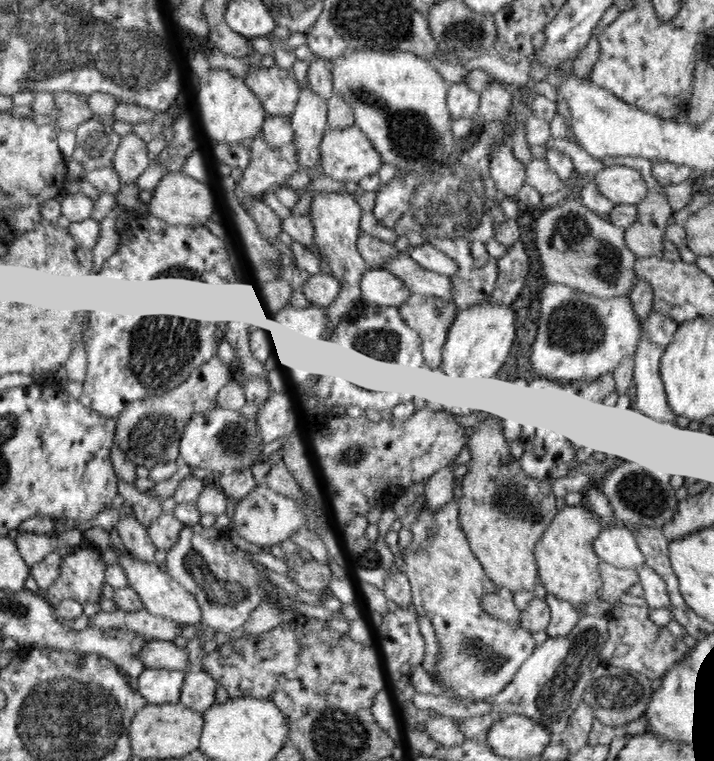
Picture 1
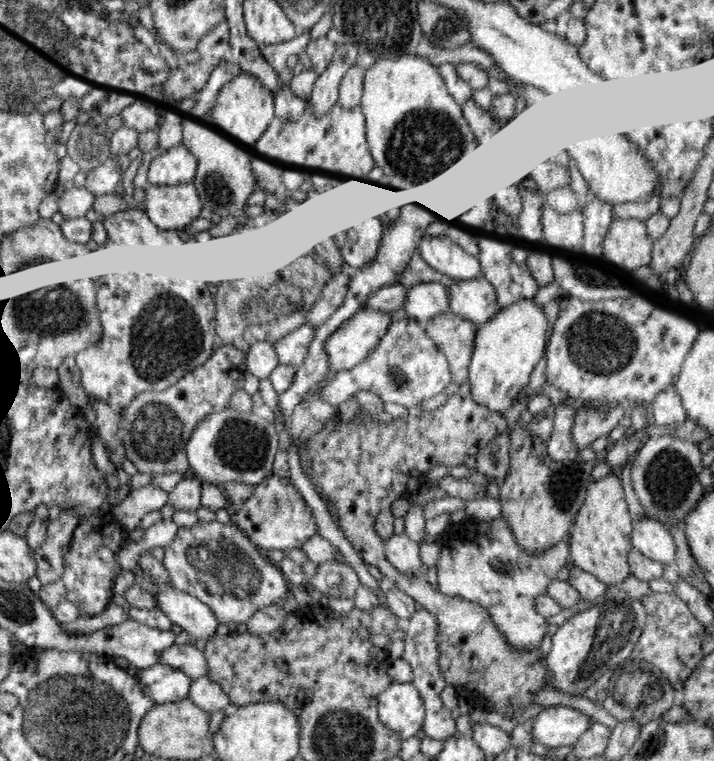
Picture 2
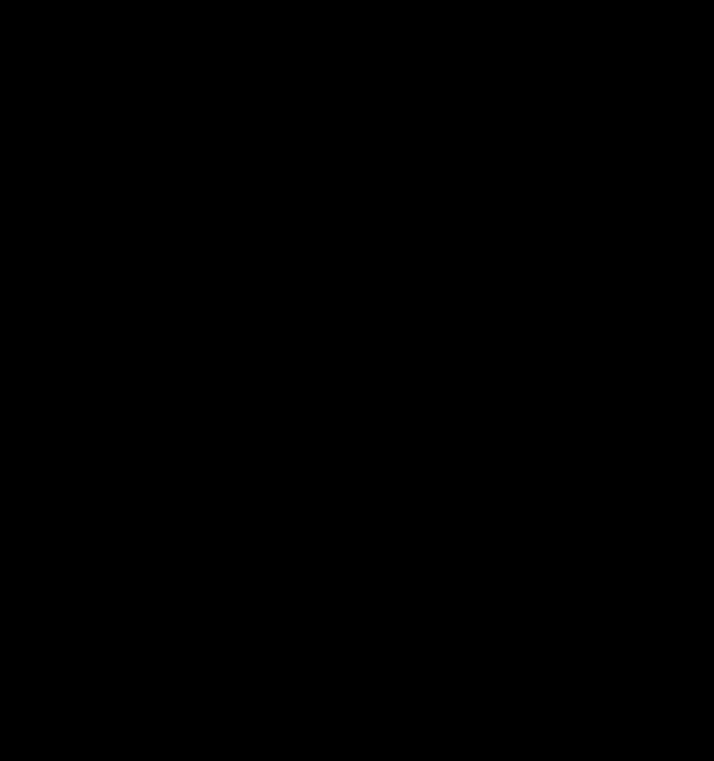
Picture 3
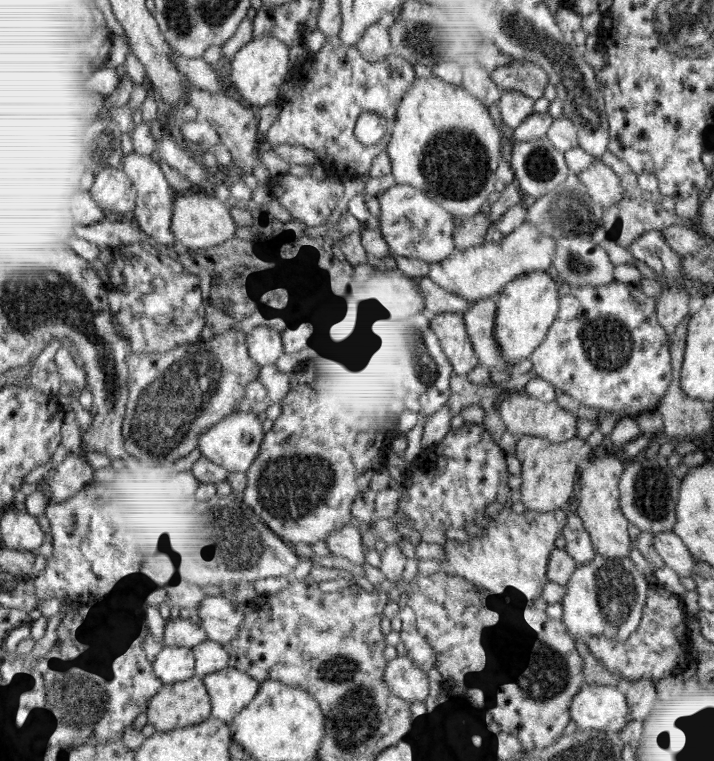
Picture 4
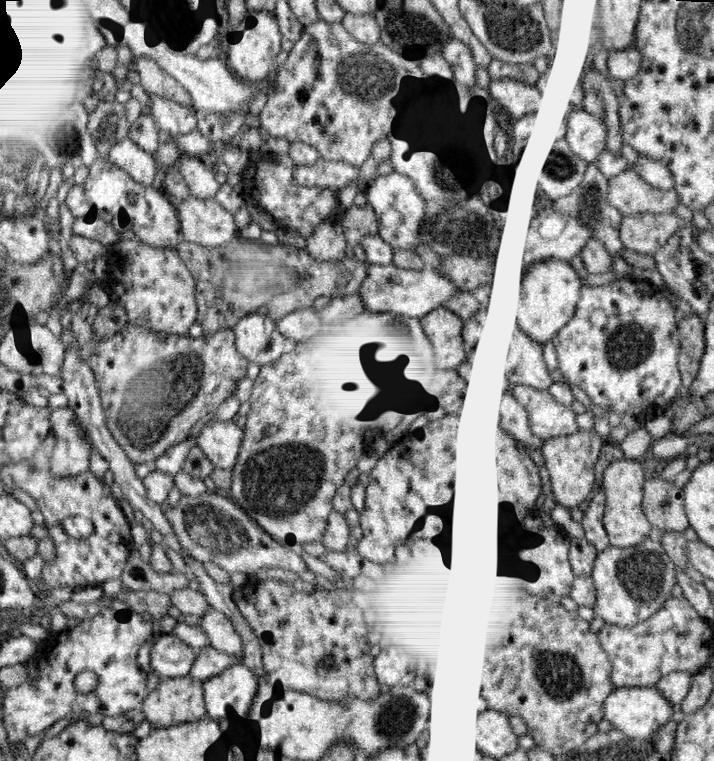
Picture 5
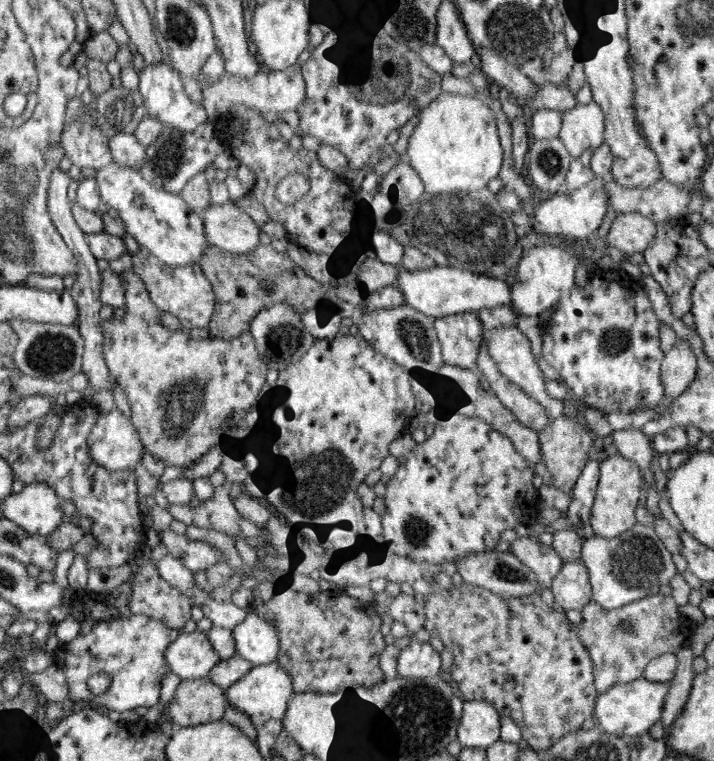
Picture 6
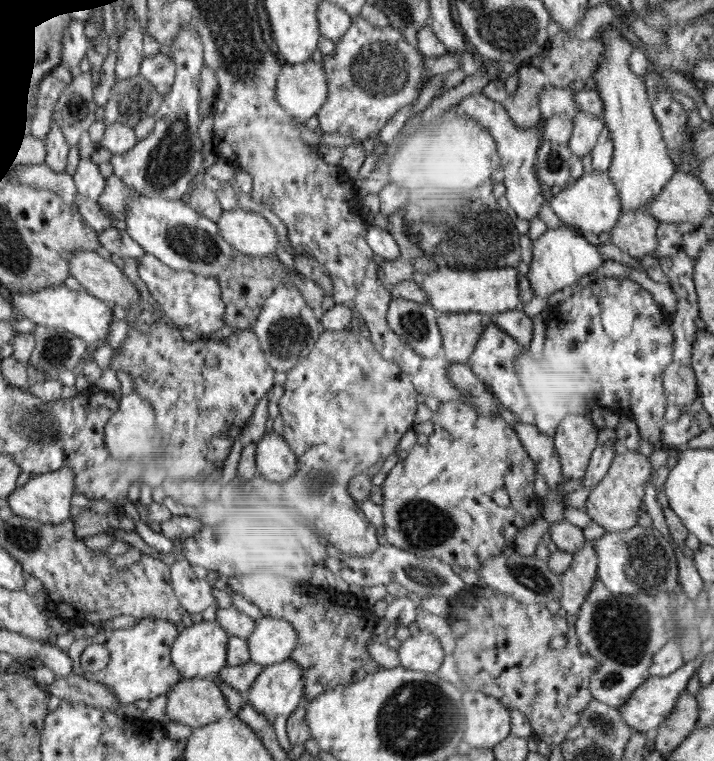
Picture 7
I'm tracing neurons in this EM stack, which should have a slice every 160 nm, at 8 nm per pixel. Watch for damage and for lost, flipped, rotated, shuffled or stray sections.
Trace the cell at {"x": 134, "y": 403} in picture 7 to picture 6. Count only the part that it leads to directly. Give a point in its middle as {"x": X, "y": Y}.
{"x": 115, "y": 444}

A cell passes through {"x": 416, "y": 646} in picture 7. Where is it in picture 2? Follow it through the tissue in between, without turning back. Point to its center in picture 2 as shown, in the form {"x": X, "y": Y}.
{"x": 401, "y": 709}

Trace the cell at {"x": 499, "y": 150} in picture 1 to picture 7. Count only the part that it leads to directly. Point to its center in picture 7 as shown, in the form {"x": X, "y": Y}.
{"x": 444, "y": 28}

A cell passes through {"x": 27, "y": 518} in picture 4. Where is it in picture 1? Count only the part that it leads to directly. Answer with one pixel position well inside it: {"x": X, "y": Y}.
{"x": 0, "y": 563}

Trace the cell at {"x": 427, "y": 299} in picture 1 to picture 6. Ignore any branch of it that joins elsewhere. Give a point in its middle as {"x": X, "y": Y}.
{"x": 460, "y": 336}

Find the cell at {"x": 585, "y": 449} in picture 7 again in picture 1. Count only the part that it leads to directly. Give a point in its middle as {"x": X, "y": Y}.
{"x": 504, "y": 512}

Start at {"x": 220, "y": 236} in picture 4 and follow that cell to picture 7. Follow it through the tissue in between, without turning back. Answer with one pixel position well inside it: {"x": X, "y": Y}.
{"x": 250, "y": 234}

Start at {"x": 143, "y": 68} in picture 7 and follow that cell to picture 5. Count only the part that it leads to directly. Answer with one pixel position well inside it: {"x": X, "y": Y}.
{"x": 174, "y": 119}

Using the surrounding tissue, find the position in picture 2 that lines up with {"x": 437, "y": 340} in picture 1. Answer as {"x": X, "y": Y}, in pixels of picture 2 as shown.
{"x": 461, "y": 354}

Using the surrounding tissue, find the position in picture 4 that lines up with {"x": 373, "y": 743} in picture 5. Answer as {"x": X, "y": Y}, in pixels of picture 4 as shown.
{"x": 390, "y": 746}

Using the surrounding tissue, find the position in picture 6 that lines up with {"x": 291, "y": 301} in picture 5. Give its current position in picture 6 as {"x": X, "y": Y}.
{"x": 302, "y": 303}

